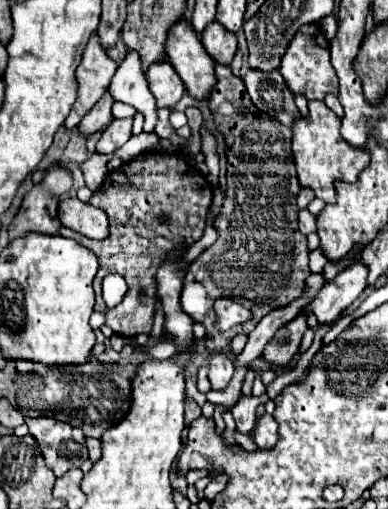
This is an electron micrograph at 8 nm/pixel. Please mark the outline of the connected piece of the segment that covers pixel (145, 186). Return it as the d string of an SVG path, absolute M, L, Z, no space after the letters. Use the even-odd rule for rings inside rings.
M147 151L131 159L125 167L111 171L103 185L93 193L91 205L101 207L109 215L109 237L103 241L87 239L65 227L59 229L63 237L73 237L87 249L91 249L99 259L99 273L93 281L95 287L95 311L105 315L105 325L111 327L121 337L135 337L139 333L149 333L153 327L155 313L155 271L163 257L169 255L177 245L195 243L201 239L205 229L205 215L211 205L213 189L203 173L191 169L185 157L179 153L159 153ZM109 273L119 273L125 277L129 291L123 301L107 309L101 297L101 281Z

